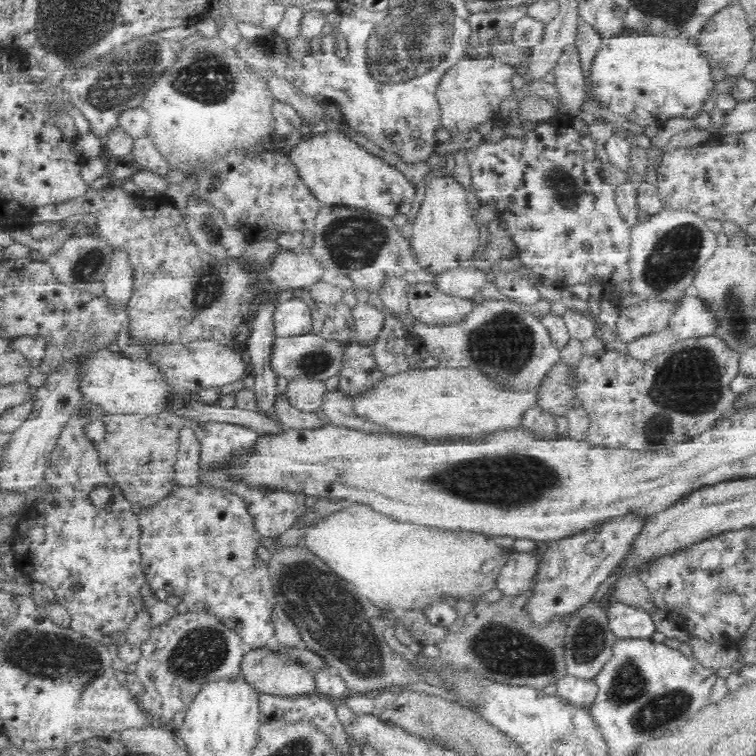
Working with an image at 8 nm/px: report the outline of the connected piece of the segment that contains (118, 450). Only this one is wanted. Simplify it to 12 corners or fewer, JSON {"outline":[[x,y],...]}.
{"outline":[[99,414],[99,461],[128,502],[148,508],[176,486],[191,420]]}

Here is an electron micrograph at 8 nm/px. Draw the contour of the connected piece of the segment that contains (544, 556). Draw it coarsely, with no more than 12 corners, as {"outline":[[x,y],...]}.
{"outline":[[645,516],[550,542],[529,610],[567,619],[604,593]]}

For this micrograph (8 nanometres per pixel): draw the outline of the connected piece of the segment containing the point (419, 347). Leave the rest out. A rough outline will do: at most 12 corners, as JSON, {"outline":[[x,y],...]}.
{"outline":[[386,313],[372,351],[387,375],[441,366],[407,319]]}

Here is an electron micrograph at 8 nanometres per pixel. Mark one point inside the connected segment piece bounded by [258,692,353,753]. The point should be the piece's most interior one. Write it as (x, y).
(321, 709)

